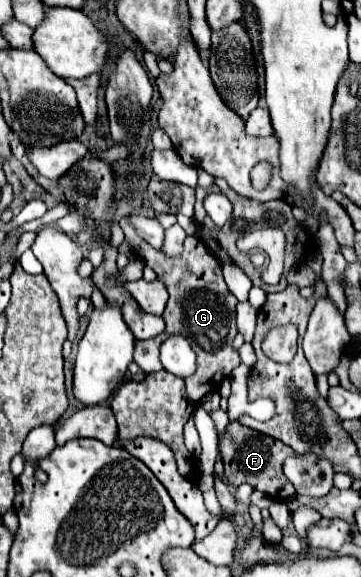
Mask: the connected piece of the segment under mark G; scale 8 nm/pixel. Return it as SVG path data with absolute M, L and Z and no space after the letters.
M121 218L121 228L125 236L131 240L129 246L135 252L135 256L143 258L143 262L157 272L157 278L169 290L169 302L163 312L163 318L167 320L165 332L153 340L135 340L133 360L141 366L141 370L145 370L145 350L157 350L157 344L169 338L169 334L185 334L185 338L189 338L193 352L197 354L197 370L185 380L187 394L193 402L199 402L205 394L213 392L219 386L219 382L231 374L235 366L239 366L239 354L233 350L233 338L237 334L237 298L227 290L227 284L221 274L221 262L217 262L217 258L211 256L211 252L205 248L199 236L187 236L185 252L181 258L167 258L161 250L155 250L143 238L139 238L127 218Z

